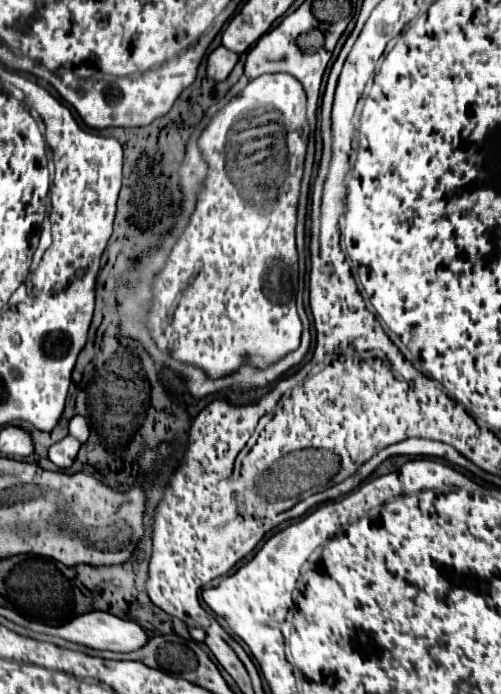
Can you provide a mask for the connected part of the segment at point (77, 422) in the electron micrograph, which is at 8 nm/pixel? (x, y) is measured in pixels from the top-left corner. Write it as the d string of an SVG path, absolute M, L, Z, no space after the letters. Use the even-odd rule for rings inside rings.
M74 416L70 420L70 436L76 438L76 440L80 440L80 442L86 442L88 434L90 434L90 430L88 430L86 420L82 416Z

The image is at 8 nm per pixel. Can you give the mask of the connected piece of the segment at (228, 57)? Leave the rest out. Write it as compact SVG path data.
M218 46L218 48L208 56L206 74L208 74L208 78L212 78L212 80L226 80L236 62L238 62L238 54L236 54L236 52L230 52L230 50L226 50L224 46Z

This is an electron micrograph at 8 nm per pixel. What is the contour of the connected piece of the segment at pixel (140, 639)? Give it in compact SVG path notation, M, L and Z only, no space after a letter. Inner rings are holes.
M108 612L82 614L74 618L74 622L66 622L66 626L54 626L50 634L86 648L112 652L132 652L148 640L136 622L120 620Z

